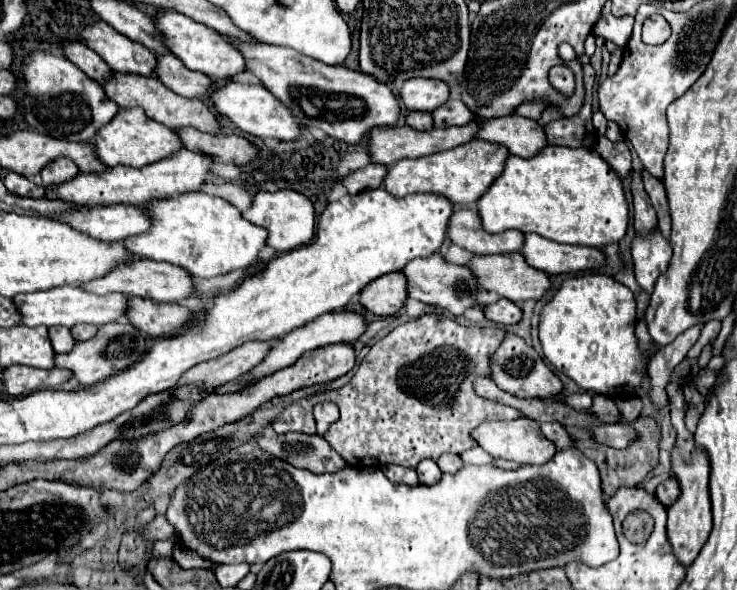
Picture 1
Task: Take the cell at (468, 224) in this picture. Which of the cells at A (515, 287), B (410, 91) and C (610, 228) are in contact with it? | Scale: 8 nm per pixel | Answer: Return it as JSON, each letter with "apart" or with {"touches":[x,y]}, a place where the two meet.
{"A":{"touches":[497,253]},"B":"apart","C":{"touches":[495,232]}}

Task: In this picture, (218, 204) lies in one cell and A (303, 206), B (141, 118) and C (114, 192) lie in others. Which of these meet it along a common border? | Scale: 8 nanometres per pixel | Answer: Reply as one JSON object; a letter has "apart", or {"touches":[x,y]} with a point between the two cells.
{"A":{"touches":[257,226]},"B":"apart","C":{"touches":[172,196]}}

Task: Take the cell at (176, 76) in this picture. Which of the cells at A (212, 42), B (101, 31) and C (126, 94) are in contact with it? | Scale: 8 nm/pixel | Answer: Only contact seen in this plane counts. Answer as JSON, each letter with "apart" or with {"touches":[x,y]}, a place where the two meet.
{"A":{"touches":[193,69]},"B":{"touches":[157,65]},"C":{"touches":[175,91]}}

